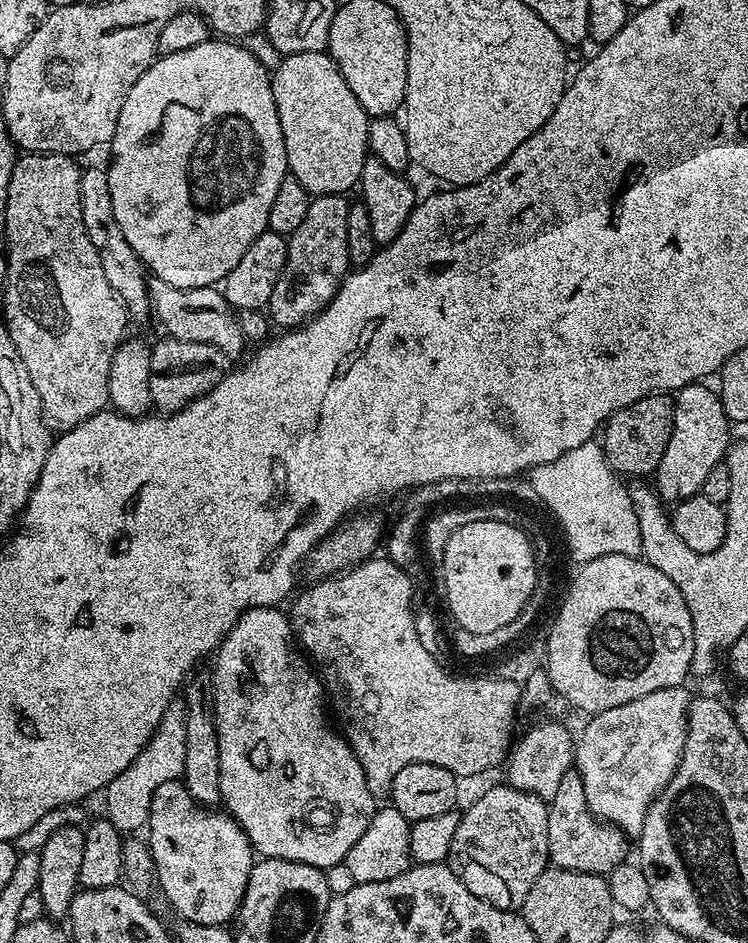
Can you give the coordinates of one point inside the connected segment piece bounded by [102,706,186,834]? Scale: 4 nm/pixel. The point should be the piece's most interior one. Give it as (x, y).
(127, 798)

